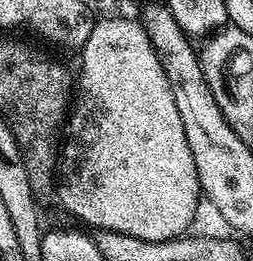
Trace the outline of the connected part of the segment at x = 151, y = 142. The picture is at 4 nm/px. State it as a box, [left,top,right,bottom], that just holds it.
[56,16,202,242]

